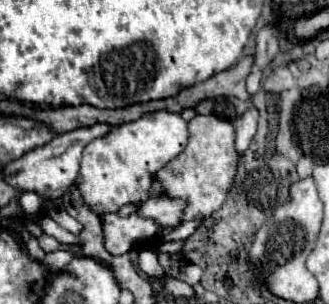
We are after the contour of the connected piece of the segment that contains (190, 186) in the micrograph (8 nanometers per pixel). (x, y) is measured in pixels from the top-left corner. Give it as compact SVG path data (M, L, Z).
M197 114L189 122L189 134L184 151L172 161L172 165L166 165L156 175L156 179L160 179L164 185L164 193L172 197L182 197L188 203L182 221L198 217L206 219L214 211L218 211L234 183L238 167L238 153L234 149L234 127L228 121L218 119L216 115Z

